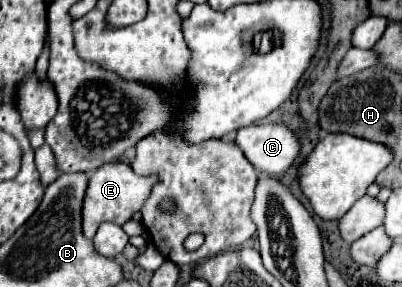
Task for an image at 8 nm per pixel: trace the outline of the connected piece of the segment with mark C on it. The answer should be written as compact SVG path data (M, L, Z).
M252 124L240 128L234 144L262 176L282 174L300 150L296 136L282 124Z

